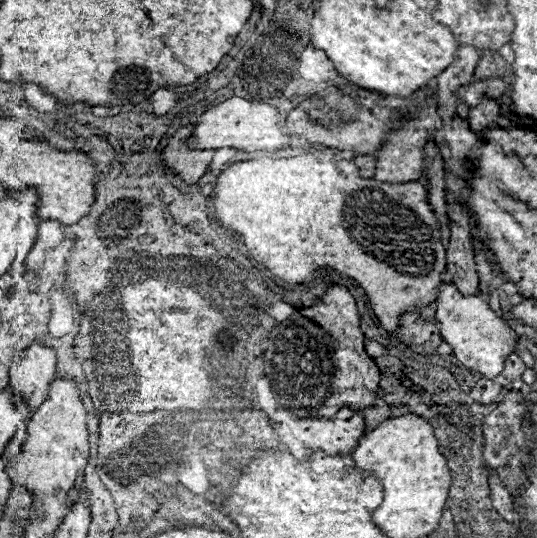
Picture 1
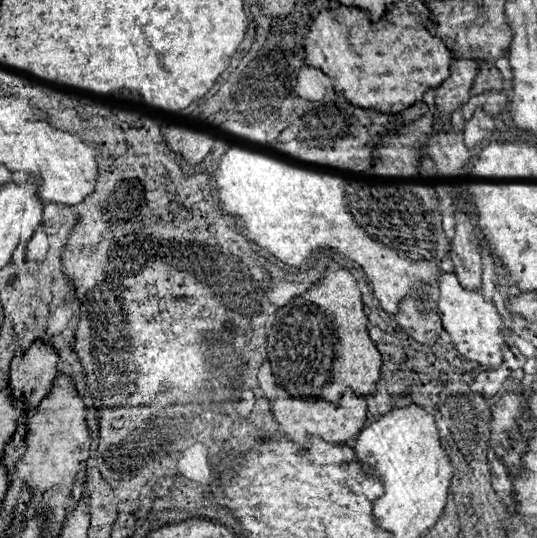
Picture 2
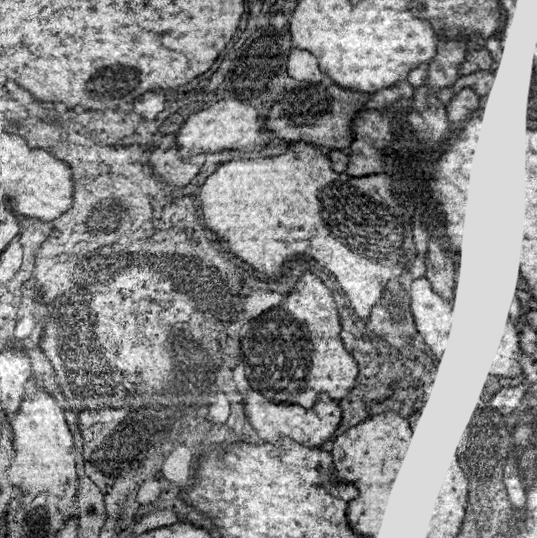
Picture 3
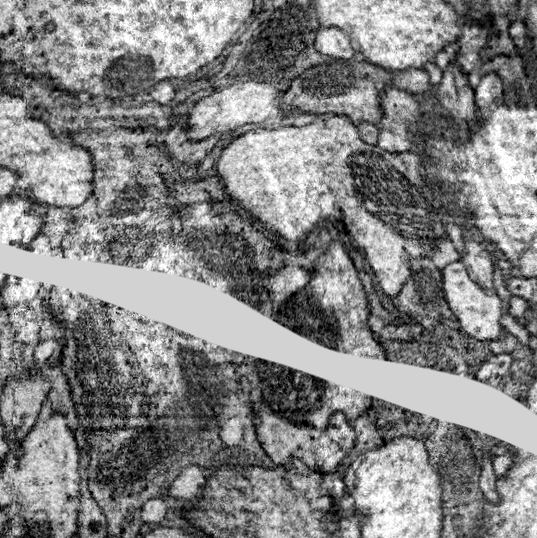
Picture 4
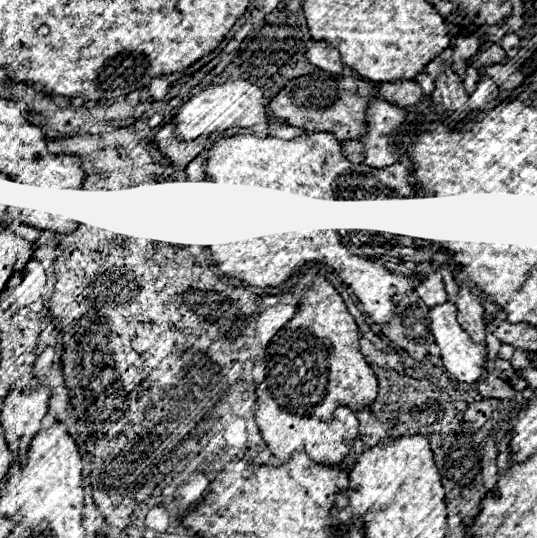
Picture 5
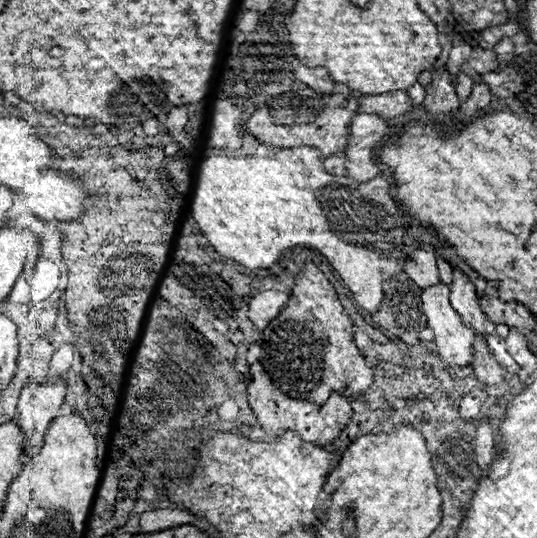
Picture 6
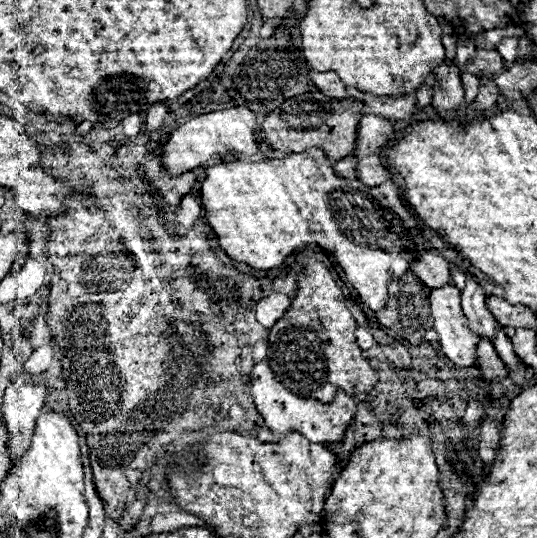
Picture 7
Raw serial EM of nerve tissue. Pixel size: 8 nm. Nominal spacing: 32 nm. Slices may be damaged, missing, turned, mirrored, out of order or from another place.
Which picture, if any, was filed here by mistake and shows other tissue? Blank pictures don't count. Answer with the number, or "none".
none

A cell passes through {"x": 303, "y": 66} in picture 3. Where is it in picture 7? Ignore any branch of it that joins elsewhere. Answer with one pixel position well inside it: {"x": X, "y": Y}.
{"x": 329, "y": 83}

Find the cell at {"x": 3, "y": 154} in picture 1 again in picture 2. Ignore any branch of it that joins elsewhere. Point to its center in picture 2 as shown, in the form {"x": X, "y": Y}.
{"x": 66, "y": 168}

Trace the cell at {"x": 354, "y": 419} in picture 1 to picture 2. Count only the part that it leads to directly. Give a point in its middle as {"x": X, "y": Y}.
{"x": 335, "y": 423}

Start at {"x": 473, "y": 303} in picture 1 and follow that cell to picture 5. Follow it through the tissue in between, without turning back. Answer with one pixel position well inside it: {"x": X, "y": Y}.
{"x": 464, "y": 359}

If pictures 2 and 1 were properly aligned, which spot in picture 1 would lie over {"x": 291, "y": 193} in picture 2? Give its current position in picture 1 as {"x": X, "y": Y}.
{"x": 287, "y": 212}

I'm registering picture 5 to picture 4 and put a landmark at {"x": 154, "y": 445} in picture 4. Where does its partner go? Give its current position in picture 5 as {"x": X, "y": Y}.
{"x": 159, "y": 451}

